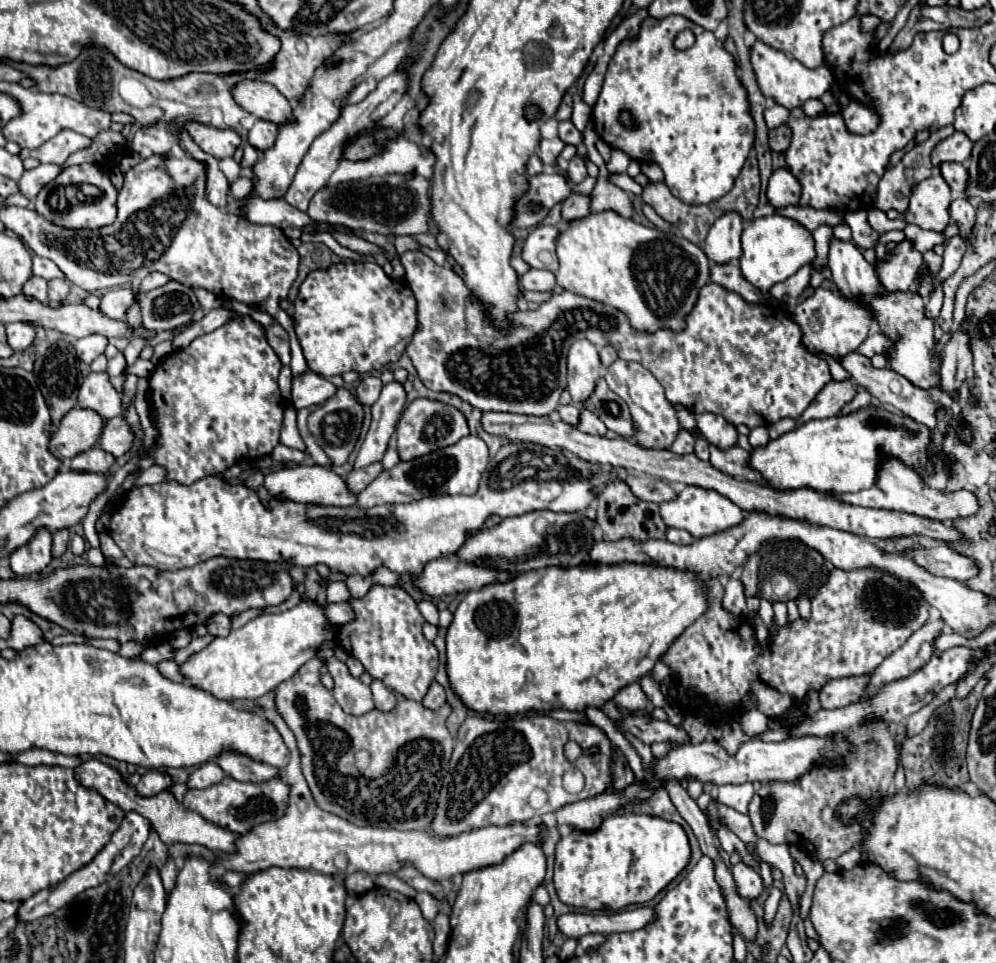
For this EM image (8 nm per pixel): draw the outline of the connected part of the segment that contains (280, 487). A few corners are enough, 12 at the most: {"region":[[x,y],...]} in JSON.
{"region":[[317,464],[265,474],[277,500],[353,506],[343,478]]}

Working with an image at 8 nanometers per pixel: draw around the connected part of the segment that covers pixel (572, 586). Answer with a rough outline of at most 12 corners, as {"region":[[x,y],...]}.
{"region":[[649,564],[465,594],[447,678],[483,714],[585,712],[707,610]]}

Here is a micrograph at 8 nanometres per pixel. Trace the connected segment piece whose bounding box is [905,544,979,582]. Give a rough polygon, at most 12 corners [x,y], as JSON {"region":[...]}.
{"region":[[947,544],[905,554],[933,576],[957,582],[979,574],[973,558]]}

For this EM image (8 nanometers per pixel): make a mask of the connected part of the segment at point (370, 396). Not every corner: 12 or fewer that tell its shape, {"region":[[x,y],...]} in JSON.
{"region":[[363,376],[355,398],[361,406],[371,406],[379,398],[381,380]]}

